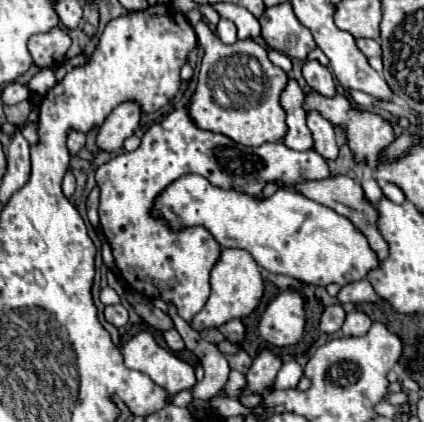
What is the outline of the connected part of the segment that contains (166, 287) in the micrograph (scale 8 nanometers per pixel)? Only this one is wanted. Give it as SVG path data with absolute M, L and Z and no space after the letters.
M177 109L177 111L169 113L161 123L151 125L143 133L141 145L135 151L131 151L131 153L125 151L125 153L113 157L109 163L103 163L97 169L97 185L101 187L99 219L101 219L103 233L109 241L109 245L111 245L111 251L113 251L113 259L115 259L115 267L117 267L117 271L115 271L117 279L125 287L133 289L135 293L141 293L141 295L151 297L151 299L161 299L167 305L175 305L177 315L181 319L185 319L187 323L203 309L203 305L209 299L209 275L211 275L211 269L217 265L223 247L201 225L175 231L169 225L167 219L157 219L153 215L153 205L155 205L155 199L175 179L189 175L189 173L197 173L197 175L205 177L215 187L241 191L249 197L253 197L253 193L261 193L265 183L277 183L281 189L293 191L297 183L321 181L321 179L331 177L327 161L321 155L317 155L313 149L301 153L301 151L287 149L281 141L259 145L255 149L243 147L243 145L231 141L229 137L223 137L219 133L211 133L211 131L203 131L203 129L195 127L193 121L187 117L187 109Z

